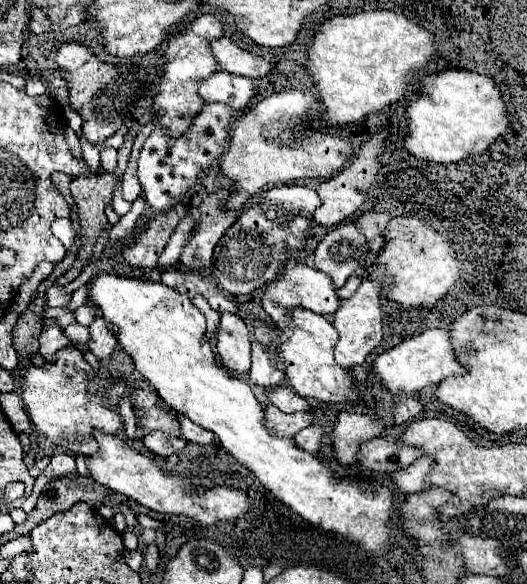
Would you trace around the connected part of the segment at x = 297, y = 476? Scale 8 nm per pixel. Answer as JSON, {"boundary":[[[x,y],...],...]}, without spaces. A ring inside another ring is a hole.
{"boundary":[[[97,273],[89,285],[89,301],[101,309],[101,315],[107,323],[107,329],[117,337],[123,351],[133,359],[137,371],[153,385],[157,395],[177,413],[189,417],[203,429],[215,433],[221,445],[247,469],[255,473],[261,485],[271,491],[279,501],[291,507],[297,515],[305,521],[325,529],[339,533],[347,539],[359,543],[359,547],[371,553],[385,553],[389,551],[389,541],[393,537],[391,531],[391,513],[395,511],[395,503],[391,491],[387,487],[373,487],[369,489],[363,481],[343,481],[331,475],[327,465],[323,465],[315,455],[297,449],[291,439],[281,439],[267,433],[263,425],[263,409],[257,403],[251,387],[229,375],[217,361],[215,353],[211,351],[211,343],[205,341],[205,317],[193,307],[187,295],[175,293],[171,287],[155,281],[141,281],[135,277],[121,277],[111,273]]]}

